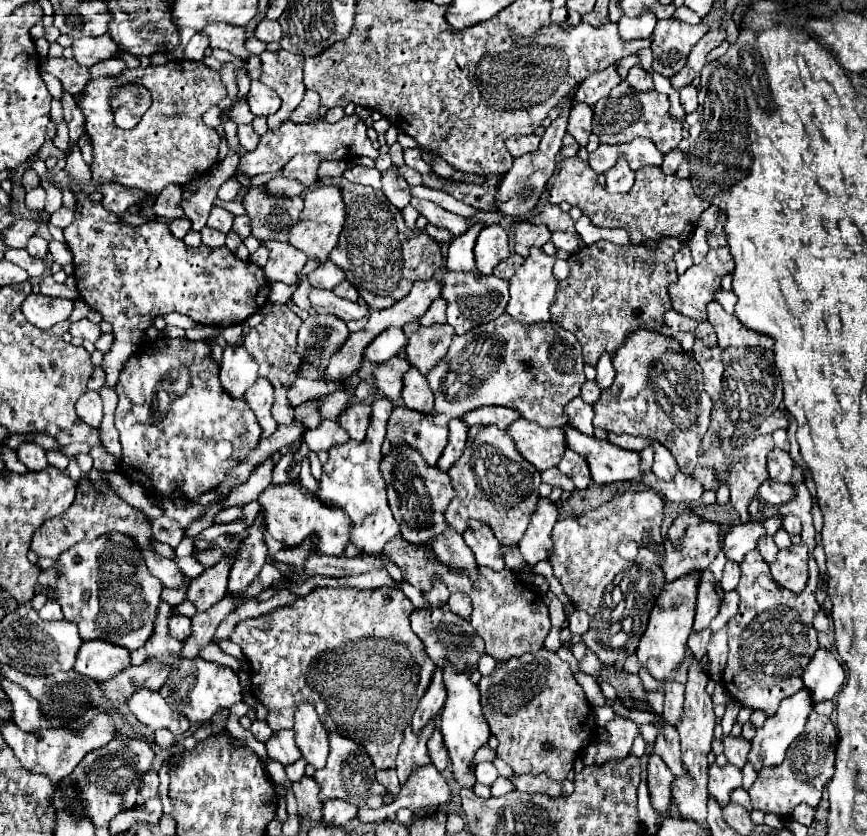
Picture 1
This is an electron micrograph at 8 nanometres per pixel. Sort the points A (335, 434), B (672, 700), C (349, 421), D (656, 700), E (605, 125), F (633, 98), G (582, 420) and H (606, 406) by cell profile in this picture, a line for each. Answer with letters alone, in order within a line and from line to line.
A
B
C
D
E F
G
H

